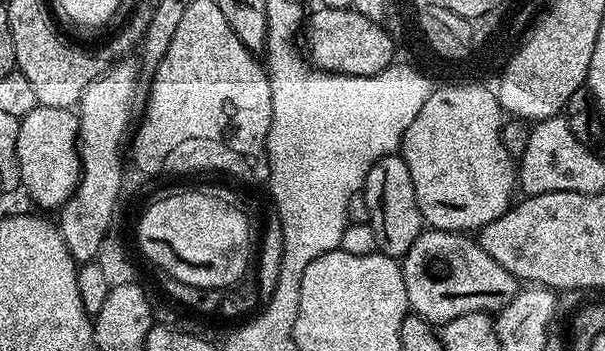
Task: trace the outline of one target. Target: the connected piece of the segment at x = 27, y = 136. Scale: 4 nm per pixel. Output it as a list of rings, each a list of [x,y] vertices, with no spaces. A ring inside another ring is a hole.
[[[37,105],[18,128],[18,168],[23,193],[28,193],[40,206],[59,211],[70,200],[80,183],[80,119],[72,108],[50,108]]]

